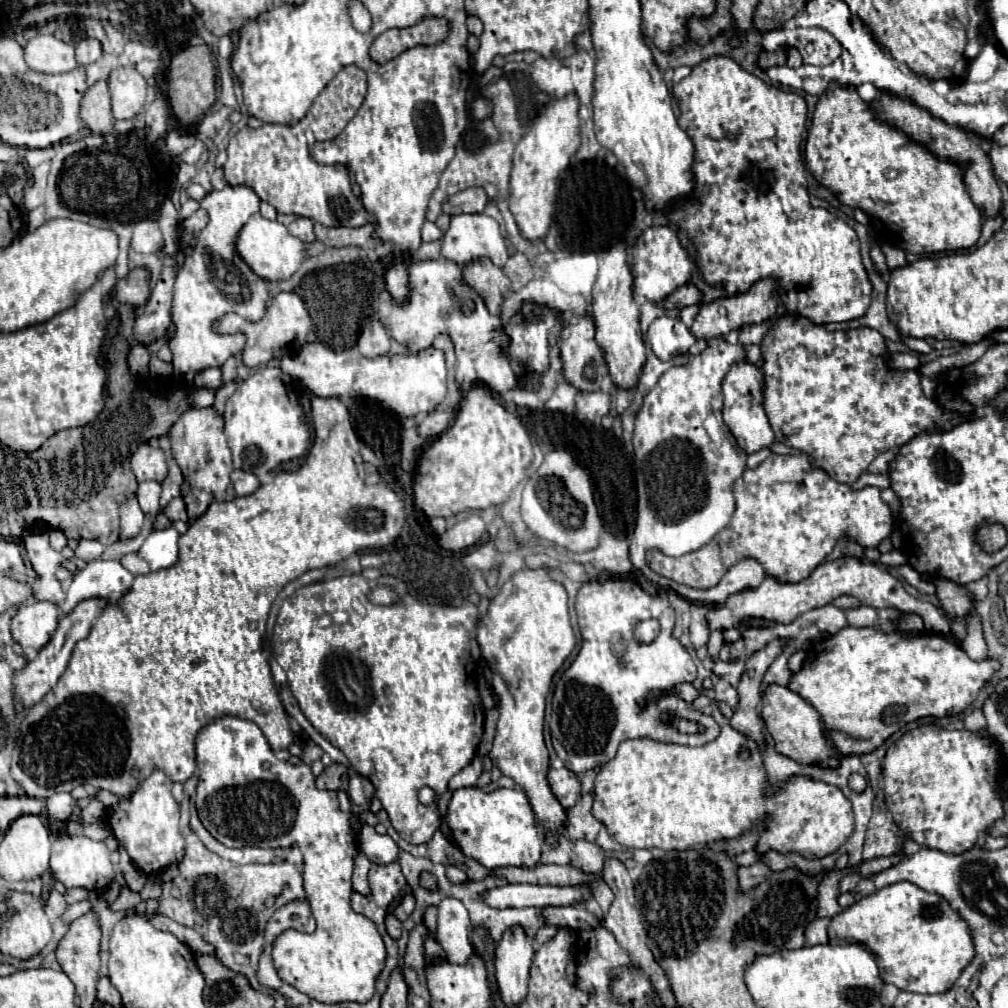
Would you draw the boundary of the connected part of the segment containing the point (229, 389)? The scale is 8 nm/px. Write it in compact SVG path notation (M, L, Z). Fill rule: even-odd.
M230 381L230 383L224 383L218 391L216 391L216 401L214 401L214 409L218 413L224 413L224 403L228 401L228 397L234 393L234 389L238 387L236 381Z

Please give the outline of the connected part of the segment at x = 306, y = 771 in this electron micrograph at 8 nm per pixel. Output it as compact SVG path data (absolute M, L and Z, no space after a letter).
M220 717L208 723L196 737L195 752L199 773L196 809L202 825L210 831L214 839L224 843L226 847L266 849L300 845L300 849L304 851L304 889L312 907L312 915L316 919L316 931L310 935L300 931L284 931L274 941L272 957L278 977L320 1003L370 1001L370 997L374 995L376 979L384 969L386 947L376 925L360 913L354 913L350 907L350 877L354 867L354 855L358 851L358 841L350 831L346 811L338 807L336 791L316 789L316 777L312 775L308 765L296 767L288 761L276 759L260 727L252 721L244 721L238 717Z

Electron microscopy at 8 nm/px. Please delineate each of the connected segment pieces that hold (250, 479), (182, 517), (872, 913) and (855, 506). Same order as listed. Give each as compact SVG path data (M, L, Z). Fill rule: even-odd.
M238 469L238 471L232 471L232 485L236 489L236 495L244 497L244 495L254 493L260 487L260 481L252 473Z
M178 497L174 501L170 501L170 505L166 505L166 509L162 509L162 513L174 523L174 521L188 521L188 515L186 515L186 505L184 501Z
M912 883L888 885L834 915L830 943L866 945L878 961L882 981L912 993L948 991L974 957L970 929L950 909L948 901Z
M772 453L756 469L744 471L734 483L734 497L734 517L726 531L722 529L712 543L680 557L666 557L658 549L650 549L646 553L650 569L676 583L710 589L720 581L726 569L736 565L742 557L752 557L764 567L768 577L782 583L798 583L832 553L838 533L862 547L878 547L892 531L892 513L888 505L880 501L876 487L854 491L850 485L828 477L824 469L812 467L806 455ZM862 531L870 531L870 535L860 535Z

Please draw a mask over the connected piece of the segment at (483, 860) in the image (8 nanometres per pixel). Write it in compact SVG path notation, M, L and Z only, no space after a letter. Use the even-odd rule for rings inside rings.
M478 787L458 789L448 805L448 815L442 819L442 829L444 827L452 829L456 845L464 851L464 855L476 859L488 869L510 865L534 867L540 861L542 838L535 826L530 803L522 791L496 789L492 793L484 793Z

